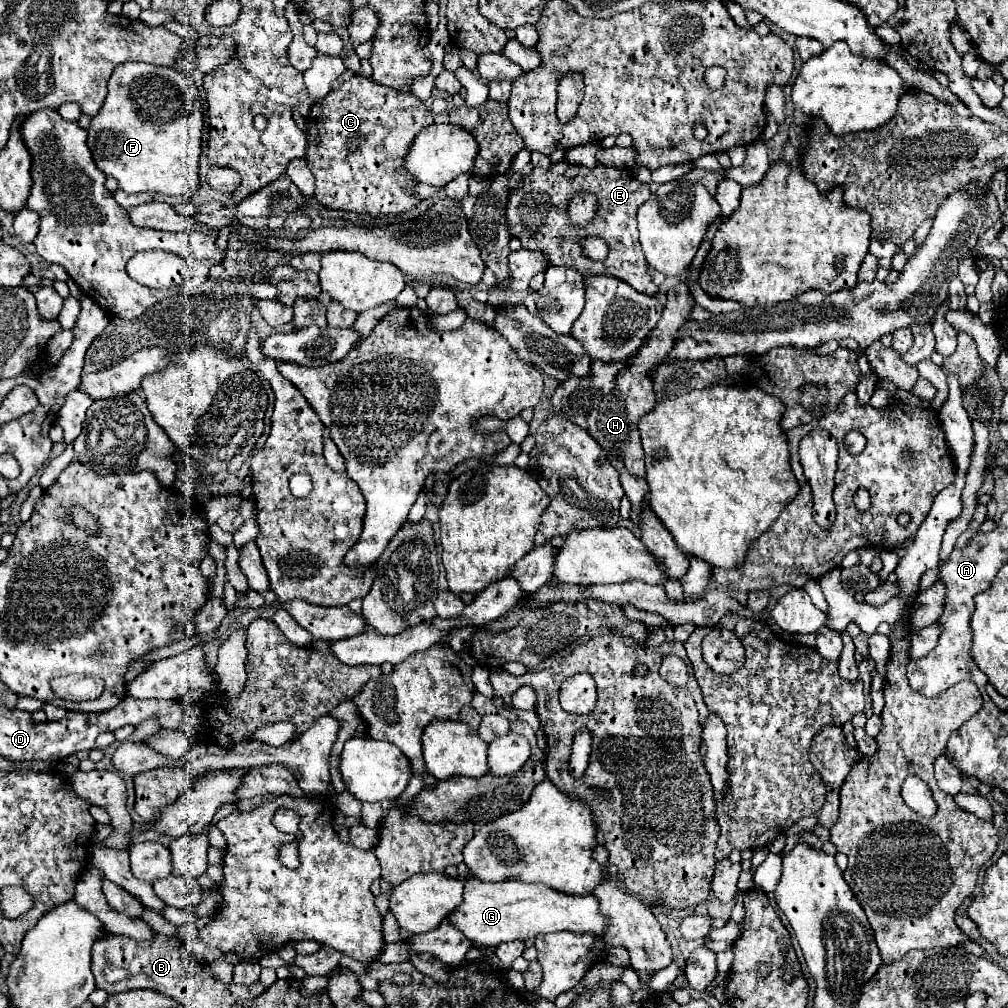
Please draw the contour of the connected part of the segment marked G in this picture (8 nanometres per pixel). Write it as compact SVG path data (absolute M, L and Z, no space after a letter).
M465 864L457 866L457 880L465 882L463 890L463 902L449 914L449 922L461 930L475 946L499 946L503 942L511 940L525 940L525 938L535 938L537 934L549 934L549 932L561 932L561 930L571 930L577 934L591 932L597 936L603 936L605 932L605 916L599 912L599 902L595 896L567 896L561 892L555 892L543 884L523 884L517 880L507 880L507 882L483 882Z

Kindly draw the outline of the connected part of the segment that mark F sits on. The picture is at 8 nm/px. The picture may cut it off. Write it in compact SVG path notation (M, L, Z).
M145 62L119 64L109 78L109 94L87 132L95 164L113 176L123 192L163 192L181 198L195 194L203 114L199 90L183 72Z

